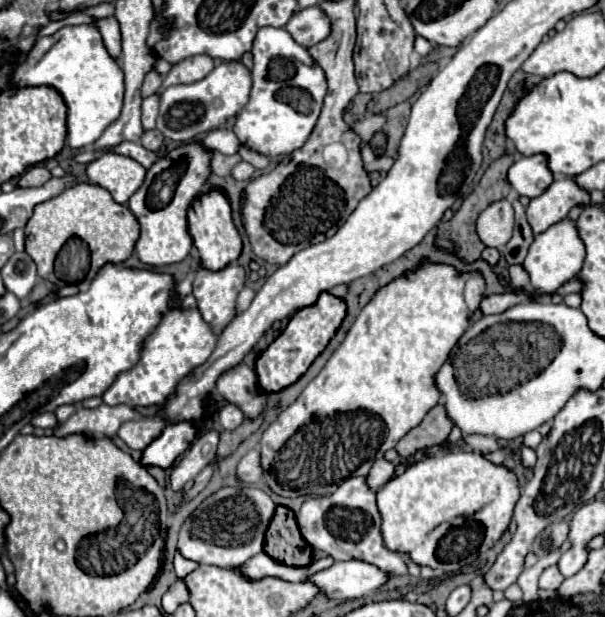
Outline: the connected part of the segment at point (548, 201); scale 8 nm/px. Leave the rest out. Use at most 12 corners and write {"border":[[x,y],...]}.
{"border":[[573,177],[555,179],[527,205],[527,221],[539,235],[563,221],[589,193]]}

